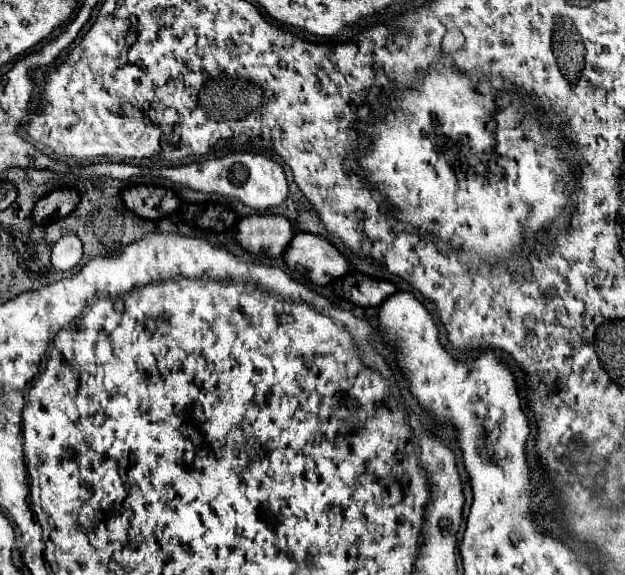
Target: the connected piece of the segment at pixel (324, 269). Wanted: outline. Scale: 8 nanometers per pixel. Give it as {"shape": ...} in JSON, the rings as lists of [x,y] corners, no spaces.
{"shape":[[[298,231],[284,259],[290,267],[304,269],[306,277],[316,285],[328,285],[350,273],[350,261],[322,235]]]}

